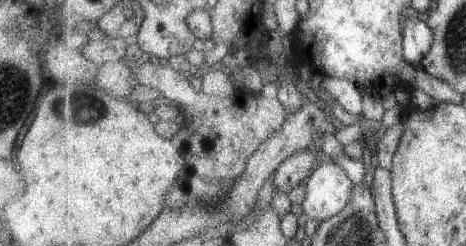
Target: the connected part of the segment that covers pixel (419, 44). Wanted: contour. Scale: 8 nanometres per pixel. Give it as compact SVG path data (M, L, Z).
M425 16L407 17L405 21L405 50L404 58L410 64L422 67L422 60L434 46L434 32L427 24Z

